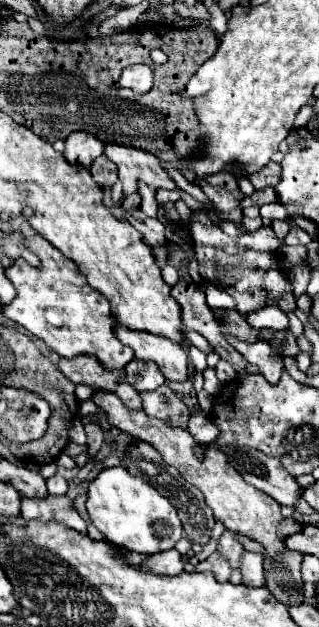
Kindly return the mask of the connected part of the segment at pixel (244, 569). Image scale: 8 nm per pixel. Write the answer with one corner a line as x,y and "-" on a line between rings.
245,551
241,555
239,571
243,575
243,585
249,587
265,587
265,569
263,569
263,555

